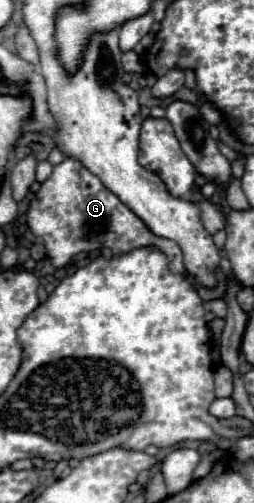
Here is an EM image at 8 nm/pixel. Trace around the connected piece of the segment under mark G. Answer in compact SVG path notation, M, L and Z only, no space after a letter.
M66 158L62 164L54 166L50 178L42 182L28 208L28 228L46 246L46 254L50 256L54 268L64 268L70 264L72 256L80 252L90 254L110 248L114 256L120 256L136 248L156 246L162 254L166 254L170 272L188 276L180 246L172 240L152 234L150 228L100 182L98 176L90 174L78 160L72 158Z

